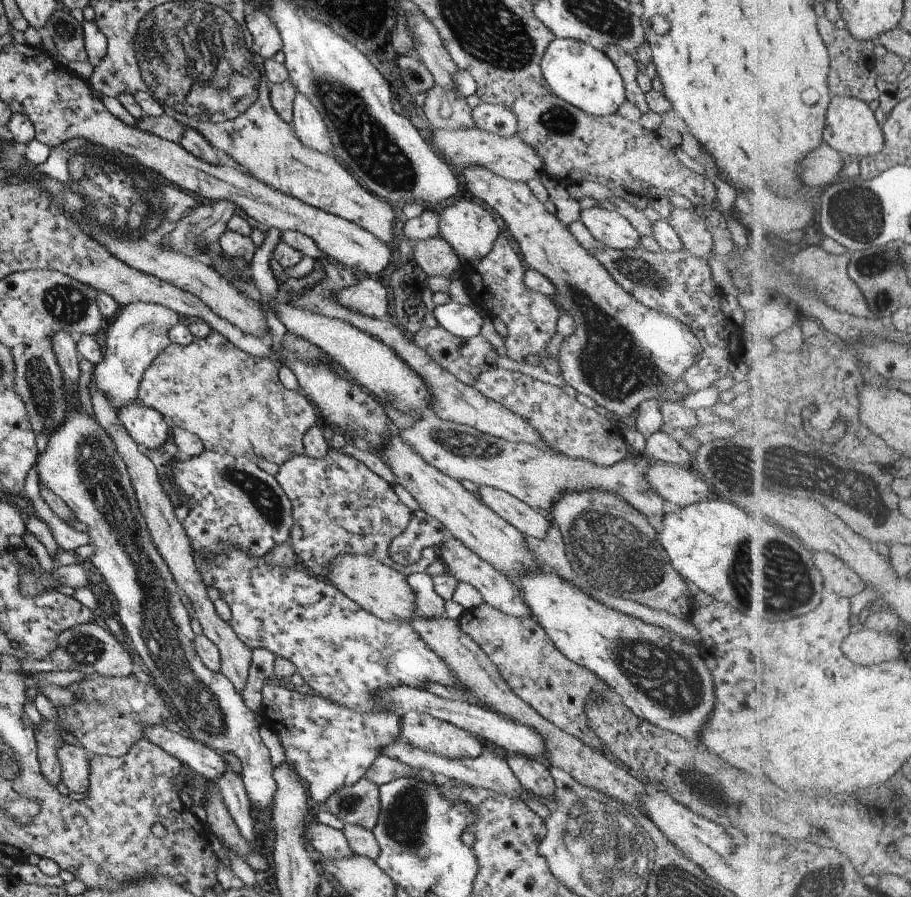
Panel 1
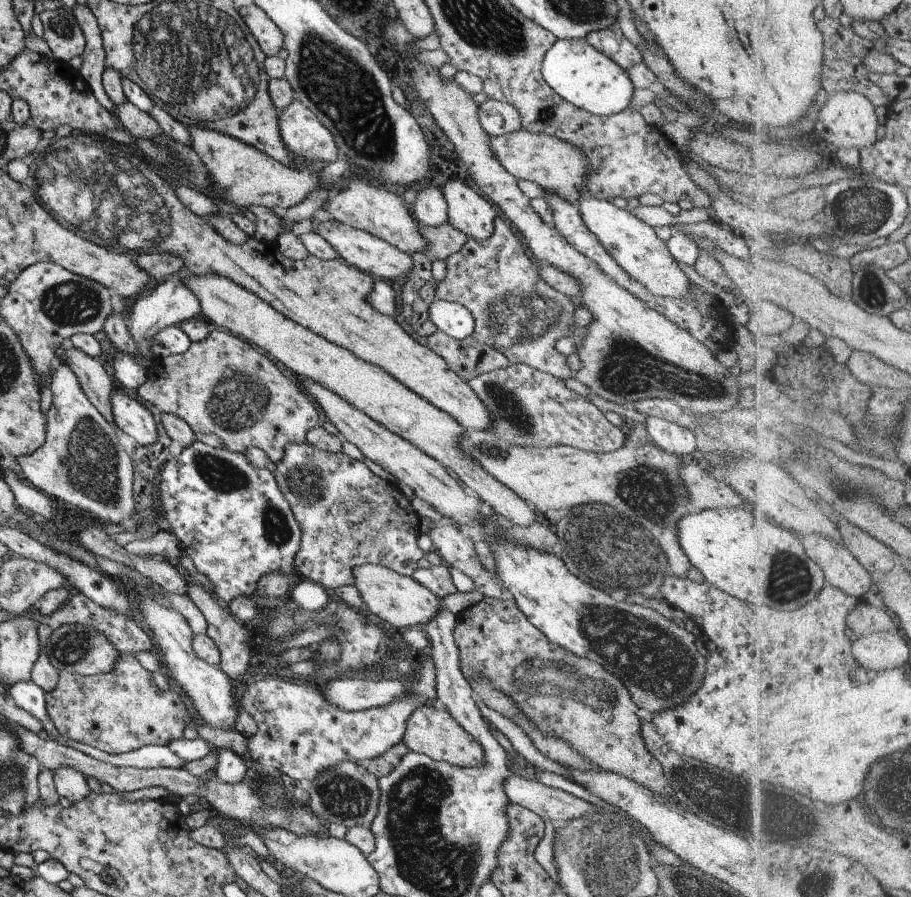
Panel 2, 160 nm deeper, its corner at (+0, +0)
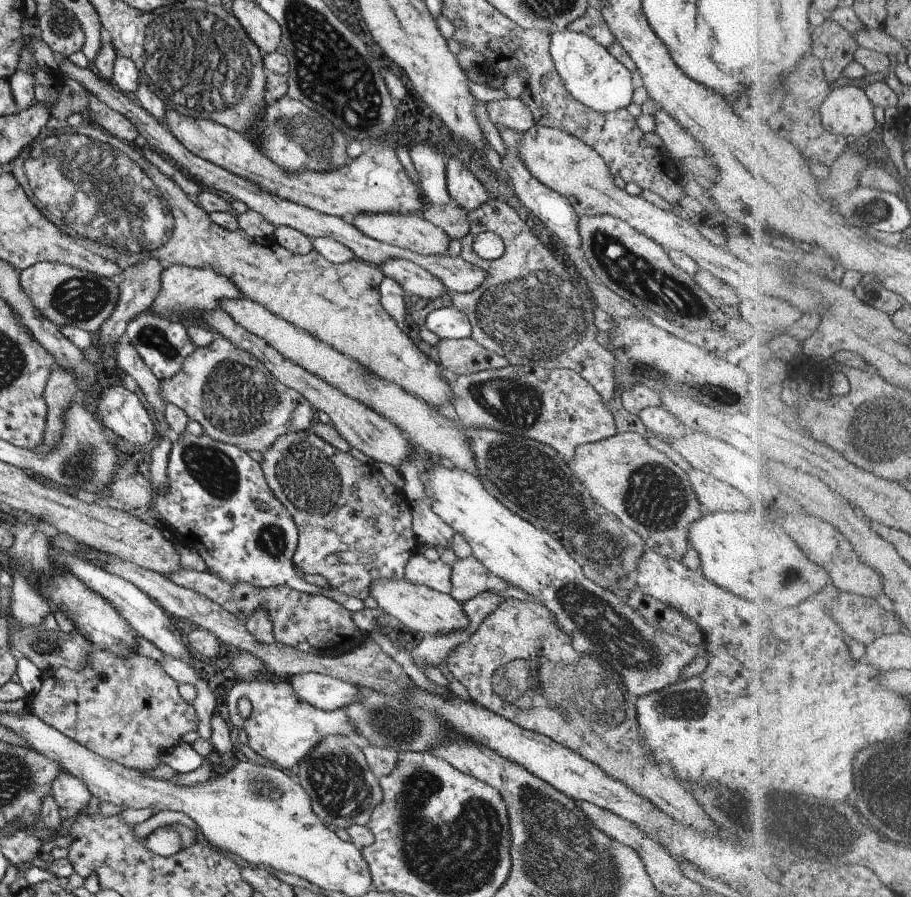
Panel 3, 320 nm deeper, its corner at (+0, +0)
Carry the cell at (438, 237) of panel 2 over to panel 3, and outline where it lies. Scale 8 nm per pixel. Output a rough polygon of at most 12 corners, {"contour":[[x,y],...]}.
{"contour":[[451,200],[423,210],[422,219],[449,241],[468,234],[467,212]]}

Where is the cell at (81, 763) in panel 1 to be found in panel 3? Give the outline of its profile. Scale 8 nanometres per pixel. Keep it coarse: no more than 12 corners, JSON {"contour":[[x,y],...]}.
{"contour":[[63,769],[49,784],[59,809],[86,808],[85,784]]}

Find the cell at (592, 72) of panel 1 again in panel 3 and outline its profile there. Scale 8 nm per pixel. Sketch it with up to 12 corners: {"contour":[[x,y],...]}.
{"contour":[[552,32],[566,91],[608,113],[631,102],[632,74],[586,34]]}

